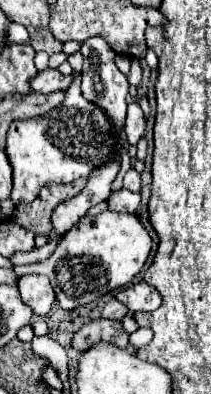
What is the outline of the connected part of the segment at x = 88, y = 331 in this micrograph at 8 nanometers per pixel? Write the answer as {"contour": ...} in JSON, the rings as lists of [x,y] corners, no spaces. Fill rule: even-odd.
{"contour":[[[92,320],[88,322],[84,328],[80,328],[74,338],[72,338],[72,348],[84,352],[92,346],[96,346],[98,342],[108,342],[108,344],[116,344],[120,348],[128,346],[128,334],[124,332],[122,324],[118,320]]]}

